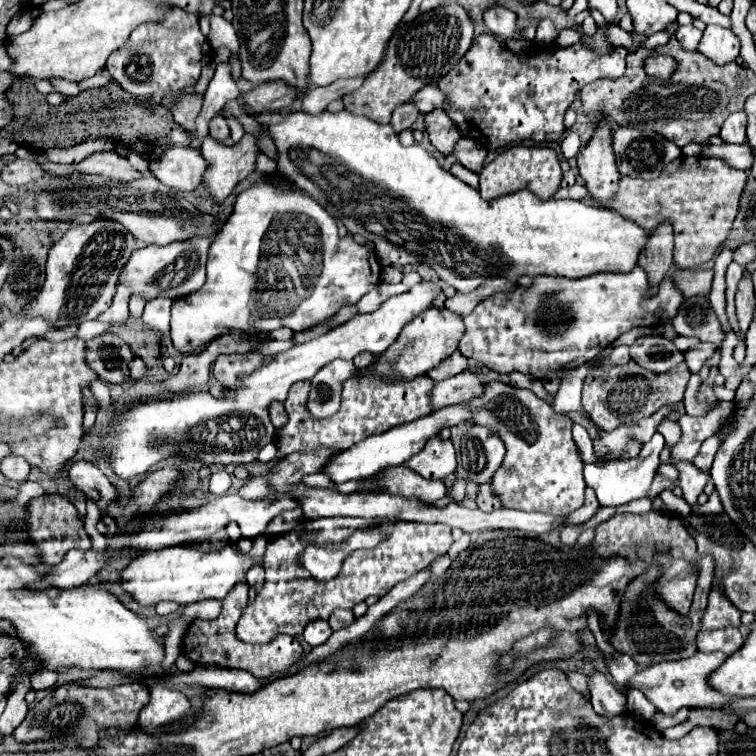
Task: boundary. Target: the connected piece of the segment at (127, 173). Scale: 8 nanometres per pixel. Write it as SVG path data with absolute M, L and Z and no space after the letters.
M98 151L82 159L82 163L70 163L66 165L68 173L96 173L108 179L116 181L134 181L140 177L140 173L130 167L130 163L120 157L116 151Z

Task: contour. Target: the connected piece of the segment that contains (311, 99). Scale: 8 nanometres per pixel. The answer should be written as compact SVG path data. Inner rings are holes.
M354 77L354 79L340 79L340 81L334 81L332 85L326 85L326 87L310 87L308 95L302 99L302 109L308 111L308 113L320 113L328 107L330 101L334 99L340 99L356 89L360 89L360 85L364 83L366 77Z

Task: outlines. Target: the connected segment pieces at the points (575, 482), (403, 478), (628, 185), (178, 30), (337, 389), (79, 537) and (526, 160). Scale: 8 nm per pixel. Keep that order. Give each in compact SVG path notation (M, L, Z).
M486 383L484 393L466 403L472 409L472 425L492 429L506 445L502 467L494 473L492 489L504 507L520 511L568 515L584 503L582 459L572 439L572 419L554 413L552 407L532 391L506 383Z
M400 465L384 469L376 477L368 479L356 493L400 493L400 497L420 497L420 501L434 505L440 497L444 497L444 493L448 493L448 489L444 481L424 479L410 467Z
M682 155L666 165L660 177L652 181L622 177L618 195L608 205L646 231L654 229L662 219L668 219L674 227L674 267L692 269L710 261L714 251L726 241L744 183L746 173L728 167L720 159Z
M174 7L162 23L138 25L130 35L130 41L108 57L106 69L112 79L118 81L120 87L130 95L150 97L156 91L180 93L188 87L194 87L200 77L204 57L212 57L212 47L200 33L198 17L180 7Z
M336 359L324 365L312 379L306 409L314 419L326 419L338 413L344 381L356 373L352 361Z
M42 495L40 499L36 499L36 507L28 509L28 533L38 542L37 547L41 549L39 557L48 566L60 563L71 549L80 548L86 551L91 547L90 537L84 529L84 523L76 507L62 495Z
M510 147L504 153L500 153L494 161L490 161L482 171L480 171L480 195L482 199L496 199L500 195L518 191L518 189L528 189L540 199L550 199L556 189L560 187L562 181L562 169L558 161L558 153L552 147Z

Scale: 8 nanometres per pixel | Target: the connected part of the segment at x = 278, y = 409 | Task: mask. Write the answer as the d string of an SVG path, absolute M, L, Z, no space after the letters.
M276 401L276 403L270 405L270 419L272 419L272 425L274 425L276 429L282 429L282 427L284 427L284 421L286 421L288 417L286 417L284 405L282 405L280 401Z

